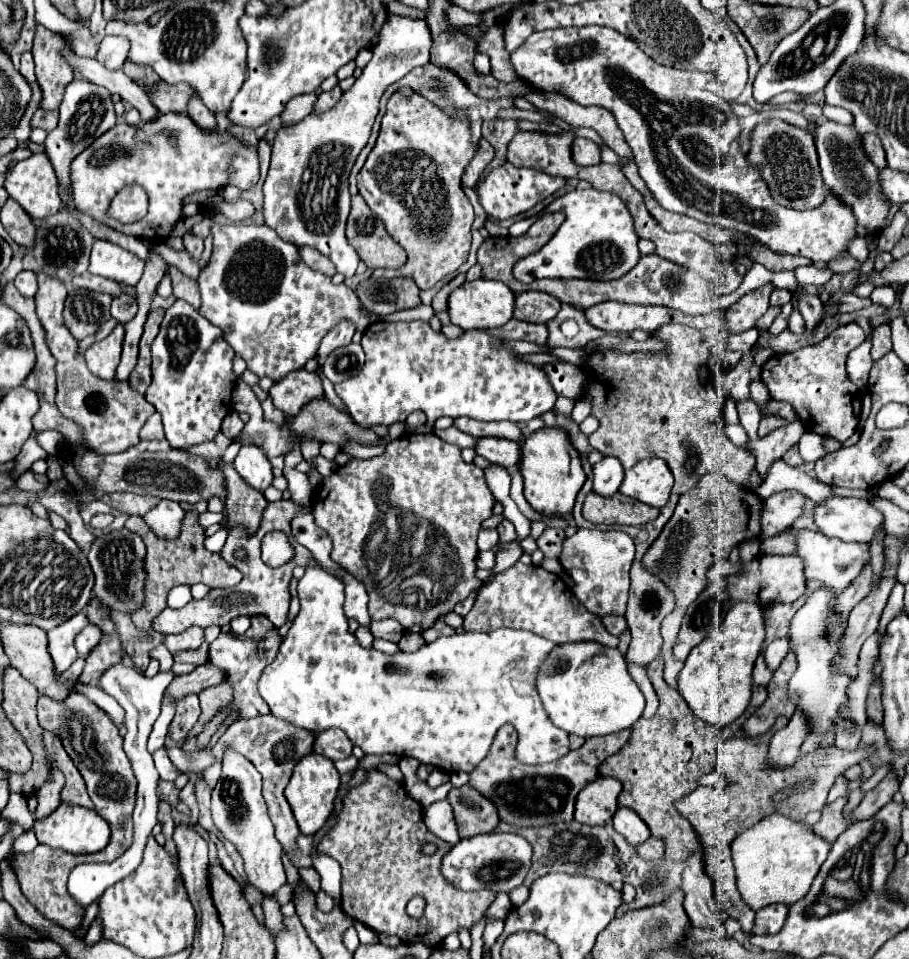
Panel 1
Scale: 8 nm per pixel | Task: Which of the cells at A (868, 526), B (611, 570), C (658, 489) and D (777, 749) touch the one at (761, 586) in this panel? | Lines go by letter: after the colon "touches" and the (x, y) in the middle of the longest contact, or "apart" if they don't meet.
A: apart
B: apart
C: apart
D: apart

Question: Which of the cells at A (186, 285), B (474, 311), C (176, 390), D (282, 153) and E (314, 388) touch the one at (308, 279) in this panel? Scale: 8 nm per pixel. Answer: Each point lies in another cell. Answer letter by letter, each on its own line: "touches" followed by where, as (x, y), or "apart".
A: touches (200, 293)
B: apart
C: touches (220, 330)
D: touches (281, 236)
E: touches (288, 373)

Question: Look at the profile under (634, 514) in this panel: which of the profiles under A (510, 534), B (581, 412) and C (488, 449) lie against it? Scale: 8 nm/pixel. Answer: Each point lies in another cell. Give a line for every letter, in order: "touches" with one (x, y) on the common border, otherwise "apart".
A: apart
B: apart
C: apart

